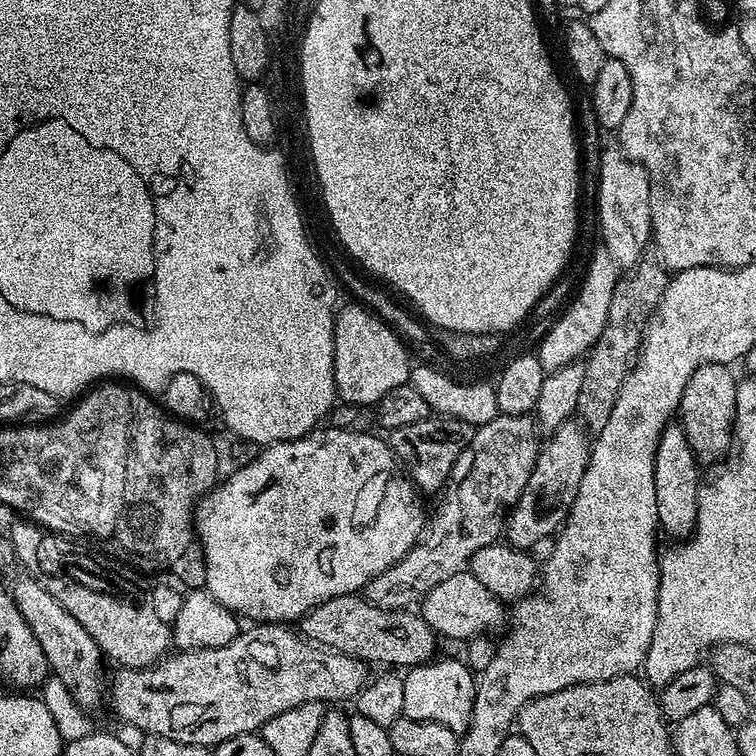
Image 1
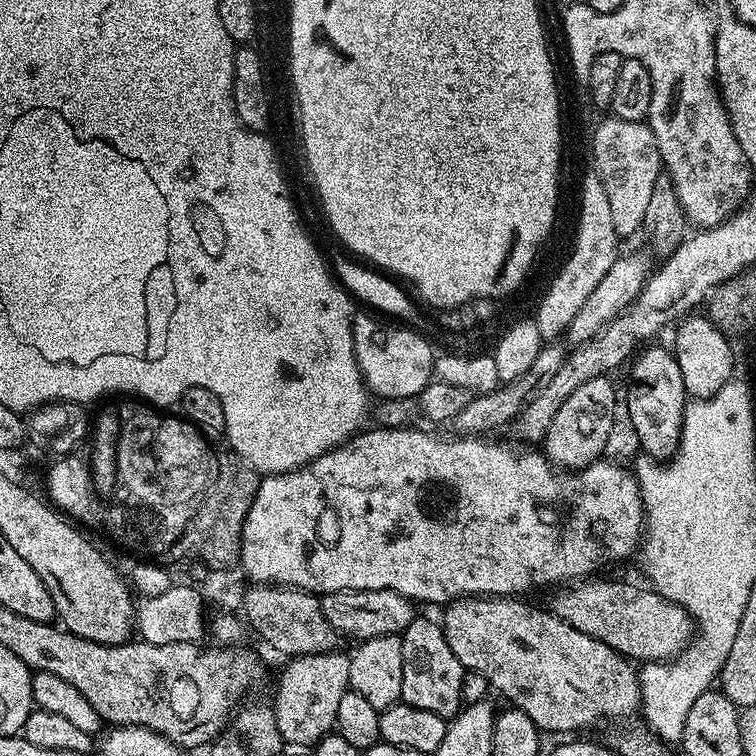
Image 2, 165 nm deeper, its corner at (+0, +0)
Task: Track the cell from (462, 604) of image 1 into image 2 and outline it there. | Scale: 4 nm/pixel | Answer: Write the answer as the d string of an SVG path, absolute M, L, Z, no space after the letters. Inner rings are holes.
M466 596L458 600L453 600L451 604L443 609L444 620L442 619L442 627L444 629L444 637L450 646L450 650L454 650L454 658L458 658L458 662L462 662L465 670L477 671L486 678L489 689L501 692L508 699L507 703L513 708L522 710L530 718L530 722L534 722L541 733L548 732L572 732L568 734L580 734L583 728L592 728L599 720L624 720L627 716L632 716L641 711L640 702L640 678L637 669L634 667L633 661L626 656L621 656L619 652L615 652L610 646L606 646L606 642L602 642L598 638L590 638L590 634L582 634L582 630L574 630L574 626L570 626L562 618L558 618L550 610L544 612L540 608L535 608L532 604L523 604L525 601L520 598L509 598L506 596Z

